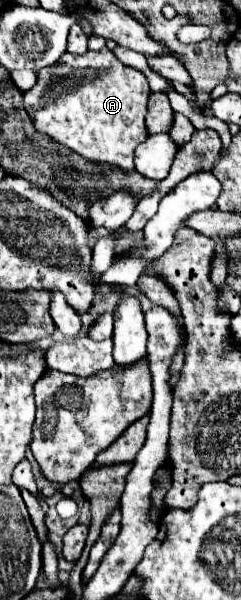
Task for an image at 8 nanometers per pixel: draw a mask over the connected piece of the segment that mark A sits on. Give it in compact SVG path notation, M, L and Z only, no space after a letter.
M88 50L82 56L66 52L58 64L38 72L36 84L24 92L24 110L38 132L68 146L84 160L132 170L134 150L148 138L144 122L148 96L146 76L132 66L124 66L112 50Z

